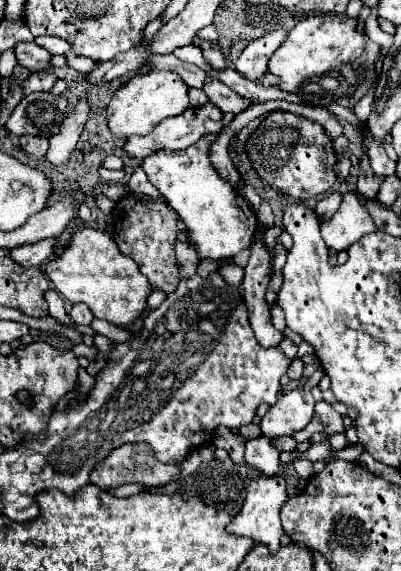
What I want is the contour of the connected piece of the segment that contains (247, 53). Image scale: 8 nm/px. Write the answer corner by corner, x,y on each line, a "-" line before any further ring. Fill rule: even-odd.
275,29
269,35
251,41
243,49
239,59
235,61
235,71
241,73
243,77
247,77
249,81
261,79
267,71
269,55
273,55
273,51
279,47
279,43
285,41
285,35
287,35
285,29

